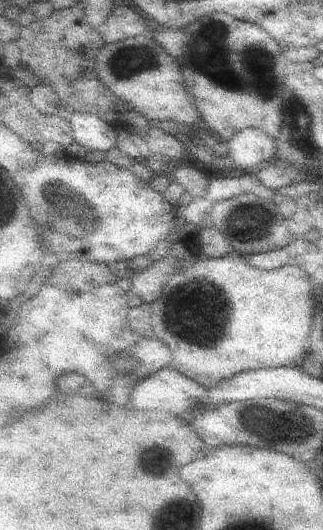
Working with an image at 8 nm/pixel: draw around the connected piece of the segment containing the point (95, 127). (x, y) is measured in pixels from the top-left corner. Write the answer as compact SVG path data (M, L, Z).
M78 111L65 115L73 130L73 140L78 144L104 152L117 148L116 139L120 133L99 116Z

